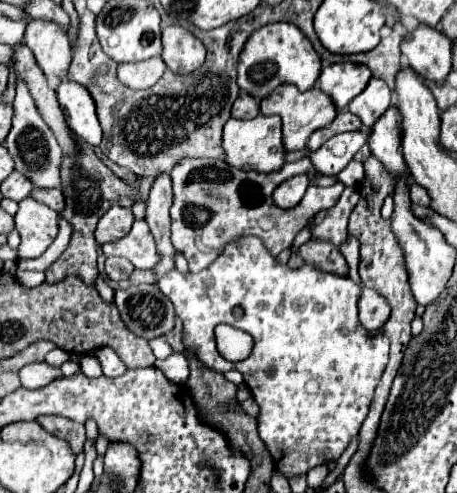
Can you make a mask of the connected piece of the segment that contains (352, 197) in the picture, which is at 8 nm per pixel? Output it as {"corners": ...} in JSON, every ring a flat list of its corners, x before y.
{"corners":[[344,189,342,197,338,199,338,203,328,209,328,211,320,211,312,221,310,221,310,231,312,237,316,239,326,239,330,243,334,243,336,247,342,245,342,241,346,239,346,225,348,225,348,217,354,209,354,205,358,203,360,195,356,193,356,189]]}

